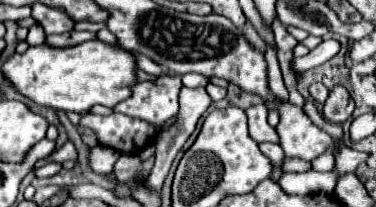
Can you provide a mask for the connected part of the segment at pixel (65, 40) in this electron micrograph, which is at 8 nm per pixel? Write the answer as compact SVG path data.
M69 31L69 33L61 33L61 35L47 35L45 45L49 45L49 47L73 47L73 45L79 45L83 41L89 41L89 39L95 39L95 33Z

